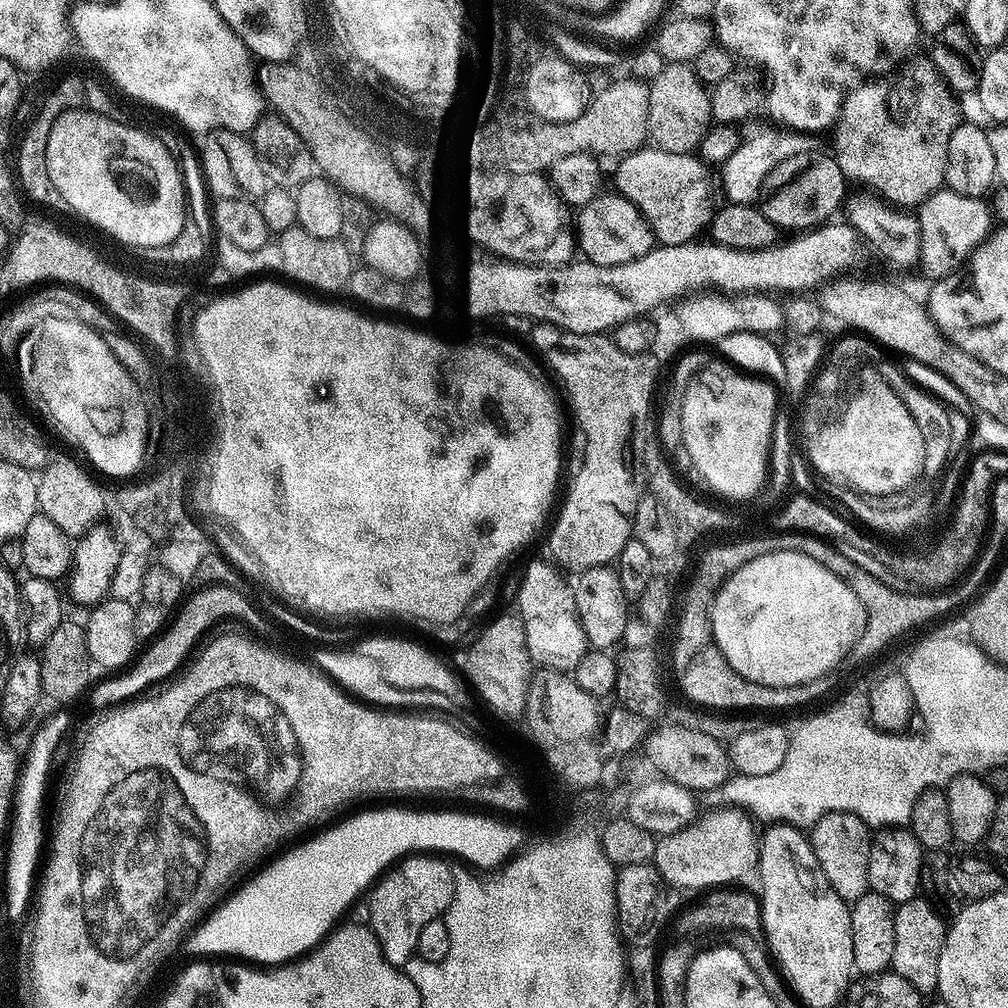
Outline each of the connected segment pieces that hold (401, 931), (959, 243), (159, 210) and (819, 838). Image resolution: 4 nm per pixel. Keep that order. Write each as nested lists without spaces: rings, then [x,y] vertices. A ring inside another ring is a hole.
[[[409,854],[395,866],[387,869],[373,883],[366,899],[370,906],[370,927],[372,933],[378,938],[382,954],[388,963],[398,969],[403,969],[416,956],[418,937],[422,935],[422,929],[426,922],[434,922],[441,919],[448,911],[450,902],[454,898],[454,878],[452,868],[447,864],[447,859],[436,854]]]
[[[951,190],[935,192],[926,198],[918,209],[922,246],[922,268],[932,278],[953,275],[956,268],[965,263],[980,244],[988,239],[994,228],[994,212],[987,199],[979,196],[963,196]]]
[[[73,110],[62,114],[54,122],[50,130],[50,142],[46,146],[46,166],[50,170],[50,182],[58,190],[58,194],[65,199],[71,211],[78,214],[84,220],[89,220],[96,228],[101,228],[108,236],[113,236],[120,244],[129,244],[135,250],[144,247],[164,246],[172,242],[172,236],[176,236],[176,228],[180,228],[180,180],[176,180],[176,168],[172,168],[172,160],[168,160],[168,152],[156,144],[156,140],[148,140],[148,136],[140,136],[140,132],[134,132],[130,124],[120,124],[108,117],[96,112],[85,110]]]
[[[831,812],[811,825],[810,839],[814,858],[818,858],[818,866],[822,866],[822,874],[830,882],[834,894],[845,902],[862,898],[870,889],[868,887],[868,867],[870,866],[870,846],[873,833],[870,826],[862,818],[849,812]]]

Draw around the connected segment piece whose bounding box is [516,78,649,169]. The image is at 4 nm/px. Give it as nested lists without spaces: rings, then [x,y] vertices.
[[[635,78],[617,80],[604,92],[595,93],[587,110],[578,118],[565,124],[555,124],[553,128],[548,128],[549,124],[548,120],[537,119],[534,126],[528,127],[528,132],[520,132],[520,136],[516,136],[516,144],[520,144],[520,160],[524,160],[524,164],[544,164],[551,169],[556,161],[579,152],[597,158],[623,157],[637,151],[649,139],[648,84]]]

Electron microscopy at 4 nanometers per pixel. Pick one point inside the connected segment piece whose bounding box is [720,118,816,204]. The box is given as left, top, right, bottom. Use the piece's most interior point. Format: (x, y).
(760, 147)

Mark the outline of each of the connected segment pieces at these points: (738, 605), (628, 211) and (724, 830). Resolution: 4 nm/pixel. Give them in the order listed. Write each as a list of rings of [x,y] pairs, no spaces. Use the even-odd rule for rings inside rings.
[[[782,550],[781,552],[764,553],[753,561],[746,562],[738,571],[732,573],[730,584],[736,589],[729,600],[713,607],[710,612],[710,636],[720,647],[719,655],[738,675],[750,682],[768,687],[794,687],[809,680],[818,679],[836,668],[835,664],[855,645],[864,628],[864,605],[826,566],[814,558],[806,558],[801,552]],[[743,584],[765,584],[772,588],[769,596],[764,596],[755,604],[748,600],[744,604]]]
[[[597,194],[590,203],[583,205],[574,216],[574,231],[579,251],[581,253],[585,252],[588,255],[585,257],[591,263],[601,264],[602,266],[614,266],[622,262],[634,262],[638,258],[642,258],[642,254],[646,254],[654,246],[652,228],[646,222],[644,215],[625,196],[619,194],[611,195],[604,196],[604,194]]]
[[[732,806],[721,809],[705,820],[699,819],[687,828],[657,839],[654,863],[662,878],[673,888],[711,890],[717,886],[732,886],[759,865],[758,828],[756,832],[753,817]]]

